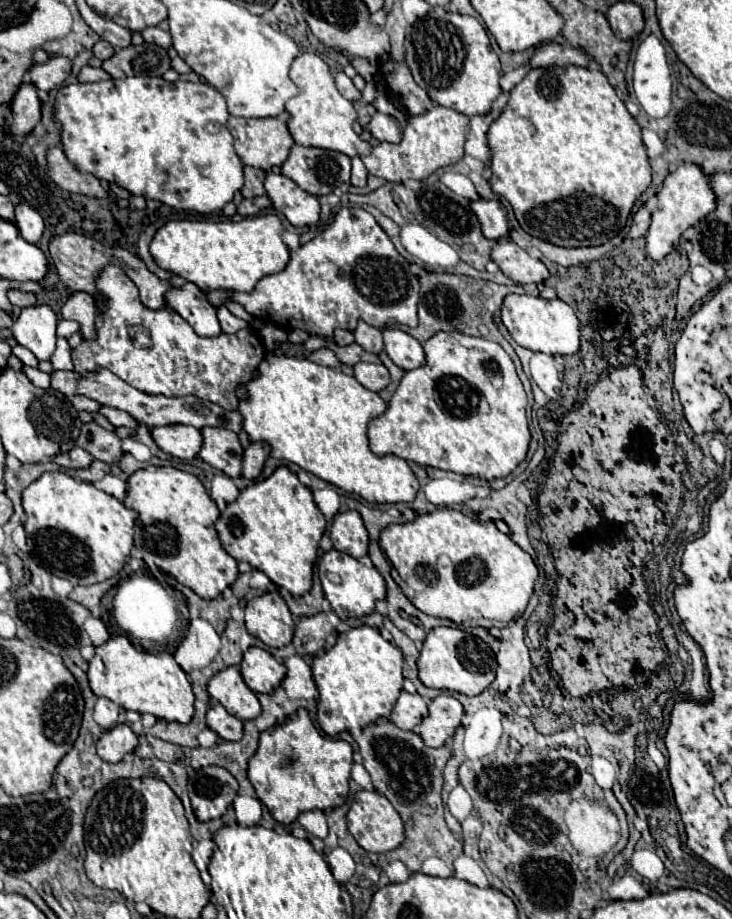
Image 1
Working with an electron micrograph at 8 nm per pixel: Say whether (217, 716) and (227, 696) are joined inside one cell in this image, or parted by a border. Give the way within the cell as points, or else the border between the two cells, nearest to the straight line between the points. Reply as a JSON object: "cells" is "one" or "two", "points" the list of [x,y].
{"cells":"two","points":[[212,701],[218,701],[224,706],[228,714],[236,716],[243,723]]}

